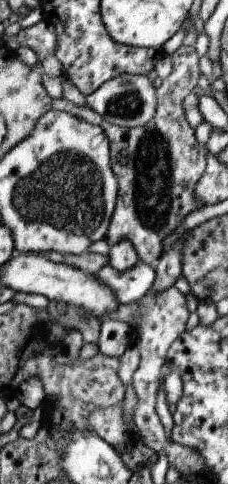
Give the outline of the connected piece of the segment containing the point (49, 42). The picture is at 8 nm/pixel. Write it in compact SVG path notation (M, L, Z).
M43 19L30 27L20 29L16 38L19 46L27 46L37 54L36 64L40 64L43 57L54 55L57 37L54 28Z

